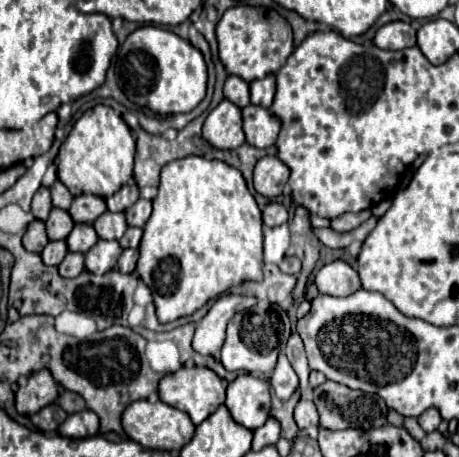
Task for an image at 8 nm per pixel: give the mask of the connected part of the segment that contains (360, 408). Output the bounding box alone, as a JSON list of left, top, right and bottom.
[314,381,388,431]

